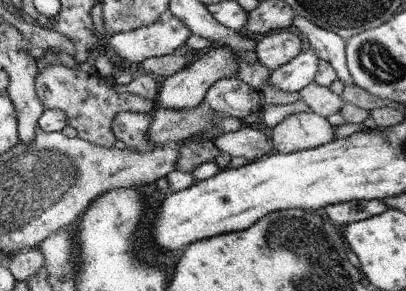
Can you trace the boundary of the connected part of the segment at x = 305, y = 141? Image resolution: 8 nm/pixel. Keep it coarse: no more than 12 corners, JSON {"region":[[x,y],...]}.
{"region":[[310,110],[273,126],[273,152],[293,153],[334,140],[328,119]]}

